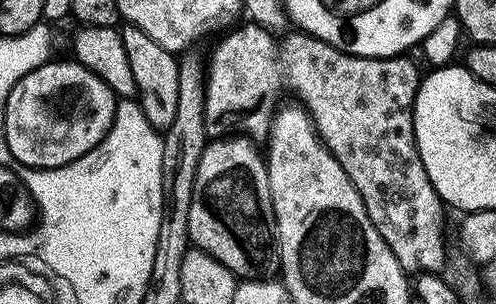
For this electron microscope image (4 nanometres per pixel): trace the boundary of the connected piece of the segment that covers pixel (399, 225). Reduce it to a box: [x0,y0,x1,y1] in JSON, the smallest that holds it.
[206,22,448,274]

